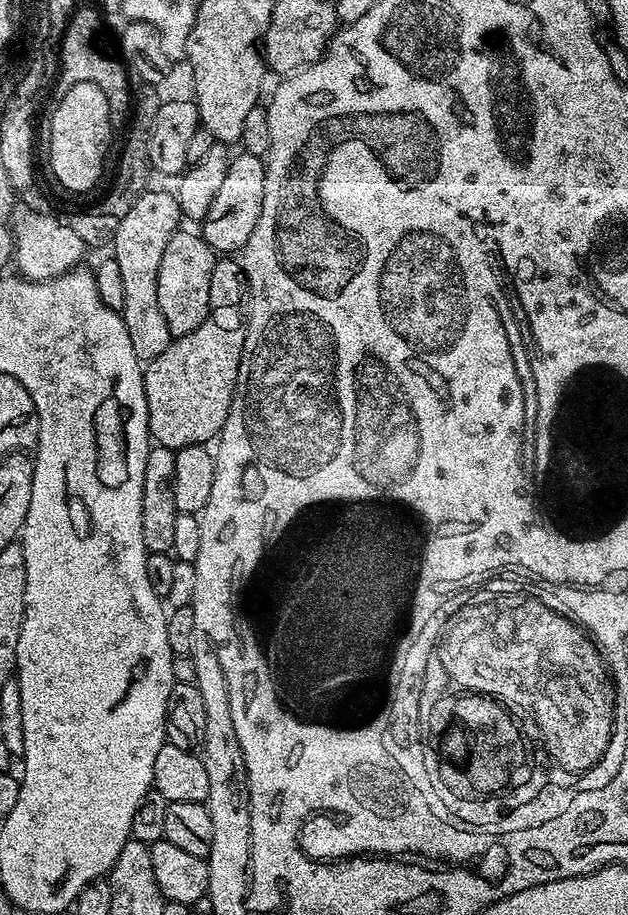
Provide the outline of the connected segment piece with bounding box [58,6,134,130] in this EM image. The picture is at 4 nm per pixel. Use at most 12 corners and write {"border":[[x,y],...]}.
{"border":[[77,7],[58,47],[61,89],[94,82],[125,127],[133,93],[125,65],[100,56],[101,13]]}

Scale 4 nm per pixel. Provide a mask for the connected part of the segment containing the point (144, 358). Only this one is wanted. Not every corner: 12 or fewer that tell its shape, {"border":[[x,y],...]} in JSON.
{"border":[[146,190],[119,217],[130,346],[141,362],[174,337],[158,306],[158,266],[181,227],[175,195]]}

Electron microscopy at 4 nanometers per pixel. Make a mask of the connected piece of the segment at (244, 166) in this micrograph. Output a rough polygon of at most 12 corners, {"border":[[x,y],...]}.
{"border":[[241,151],[202,221],[213,252],[239,253],[266,194],[261,157]]}

